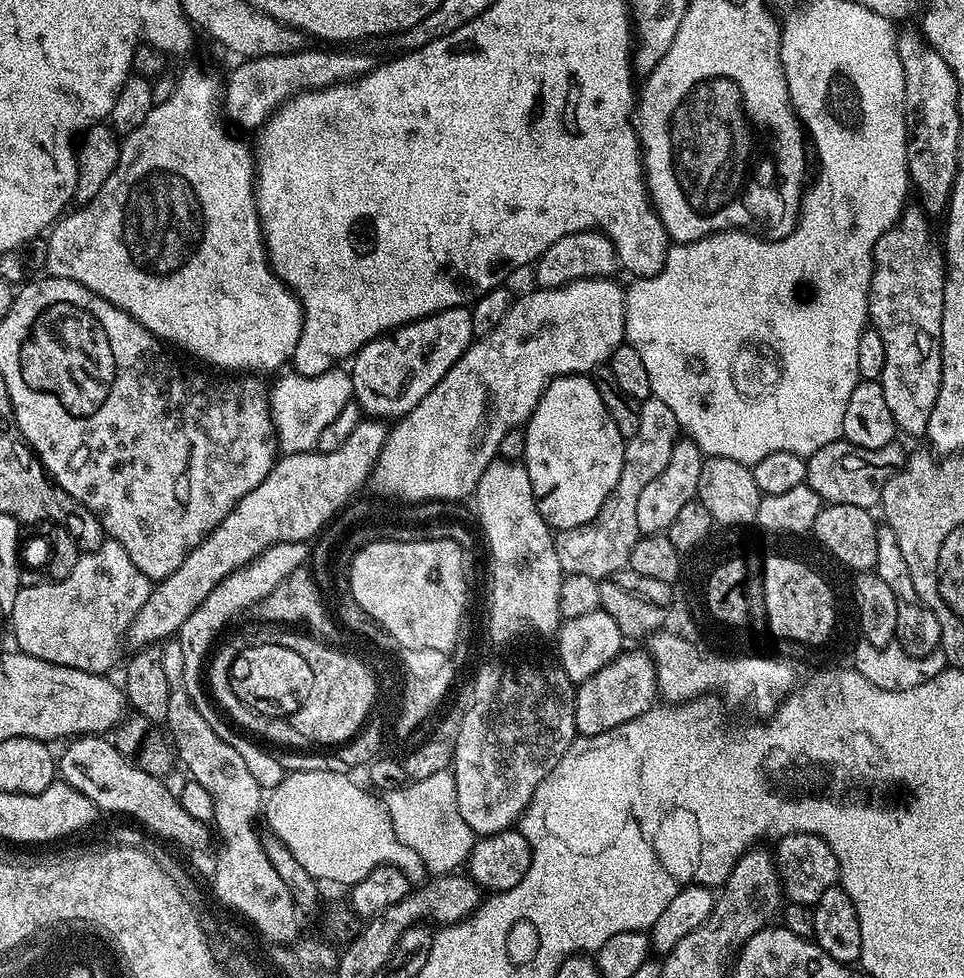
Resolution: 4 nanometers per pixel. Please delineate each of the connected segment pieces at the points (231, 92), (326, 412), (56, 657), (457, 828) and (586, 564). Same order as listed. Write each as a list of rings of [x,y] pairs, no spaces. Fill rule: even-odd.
[[[305,47],[299,52],[281,56],[253,56],[239,61],[240,64],[228,76],[228,84],[222,90],[222,112],[229,121],[240,128],[259,130],[268,117],[284,101],[297,92],[307,92],[309,88],[329,88],[332,84],[345,84],[347,80],[357,80],[374,67],[374,60],[360,52],[327,52],[327,47]]]
[[[333,368],[321,375],[302,376],[290,372],[276,384],[269,393],[269,408],[275,422],[277,445],[286,454],[309,452],[315,449],[318,435],[322,434],[339,411],[351,401],[352,378],[344,369]]]
[[[106,538],[98,550],[81,554],[78,562],[74,562],[74,570],[70,570],[66,578],[49,579],[40,585],[21,588],[18,598],[14,598],[14,610],[10,613],[15,647],[34,658],[42,658],[58,666],[101,674],[111,673],[111,668],[116,664],[120,640],[122,644],[138,610],[146,606],[146,598],[150,598],[153,587],[153,581],[148,580],[146,574],[134,566],[134,562],[130,562],[130,554],[122,550],[118,541]]]
[[[449,769],[424,779],[411,781],[396,791],[385,793],[382,799],[392,818],[396,837],[404,846],[418,853],[429,875],[451,875],[467,863],[476,841],[476,835],[470,830],[470,826],[462,821],[462,816],[458,812],[457,786],[454,784],[454,778]]]
[[[651,395],[647,400],[639,401],[639,406],[638,434],[627,437],[622,474],[618,474],[618,486],[614,486],[602,510],[598,510],[598,514],[590,522],[555,533],[561,573],[570,576],[584,574],[586,578],[604,582],[615,577],[612,576],[615,572],[628,568],[630,550],[642,535],[638,526],[638,497],[648,483],[654,482],[654,478],[658,478],[658,474],[666,470],[666,462],[670,462],[670,450],[674,450],[682,432],[670,406],[666,406],[666,402],[662,402],[657,396]]]

